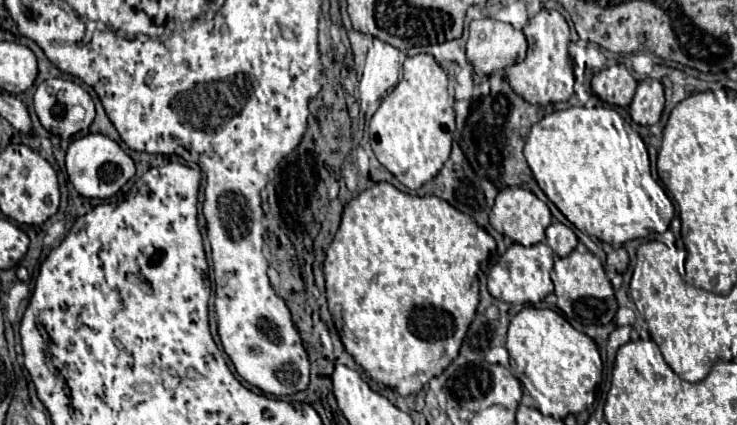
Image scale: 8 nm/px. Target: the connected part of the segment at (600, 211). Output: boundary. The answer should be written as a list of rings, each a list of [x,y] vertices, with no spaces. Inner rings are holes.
[[[604,105],[592,107],[592,109],[588,109],[588,107],[570,107],[570,109],[566,109],[566,111],[554,111],[554,113],[550,113],[550,115],[542,117],[542,121],[538,121],[538,123],[530,129],[528,141],[526,141],[526,145],[524,145],[524,157],[526,157],[532,173],[534,173],[534,179],[538,181],[540,189],[542,189],[542,191],[546,193],[546,197],[562,211],[562,215],[564,215],[576,229],[580,229],[580,231],[586,233],[586,235],[592,235],[592,237],[600,239],[602,243],[608,243],[608,245],[612,245],[612,247],[622,247],[622,245],[624,245],[626,241],[630,241],[630,239],[642,239],[642,237],[648,237],[650,233],[664,233],[666,229],[669,229],[669,226],[673,231],[680,230],[679,227],[681,227],[681,225],[679,225],[679,223],[678,225],[674,225],[674,229],[670,225],[672,217],[674,217],[674,205],[672,205],[672,201],[666,197],[666,193],[664,193],[661,184],[652,177],[649,154],[643,139],[631,128],[625,119],[620,117],[620,113],[614,111],[612,107],[604,107]]]

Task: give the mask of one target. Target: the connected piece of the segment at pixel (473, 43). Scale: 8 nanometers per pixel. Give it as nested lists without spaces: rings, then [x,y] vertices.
[[[488,17],[478,19],[470,23],[466,55],[476,75],[490,75],[496,69],[524,61],[526,37],[508,23]]]

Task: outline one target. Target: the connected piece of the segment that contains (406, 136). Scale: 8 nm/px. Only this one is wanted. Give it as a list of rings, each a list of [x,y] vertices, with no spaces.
[[[417,47],[408,49],[407,54],[408,56],[416,55],[416,57],[408,57],[408,59],[404,61],[404,77],[402,77],[402,81],[396,85],[396,89],[382,101],[382,105],[380,105],[378,111],[374,113],[374,117],[372,117],[372,121],[370,121],[370,143],[372,143],[372,151],[374,151],[376,159],[378,159],[404,187],[416,191],[416,189],[420,189],[424,183],[428,183],[430,179],[434,179],[434,177],[438,175],[438,171],[442,169],[442,165],[444,165],[444,163],[448,161],[448,157],[450,157],[452,133],[454,133],[454,99],[448,95],[448,77],[446,77],[446,73],[442,71],[442,67],[436,63],[436,59],[434,59],[432,55],[417,55]]]

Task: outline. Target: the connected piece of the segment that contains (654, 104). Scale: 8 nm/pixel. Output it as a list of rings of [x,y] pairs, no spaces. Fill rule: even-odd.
[[[644,79],[638,83],[636,95],[630,103],[630,117],[634,123],[650,127],[660,121],[664,109],[664,91],[660,81]]]

